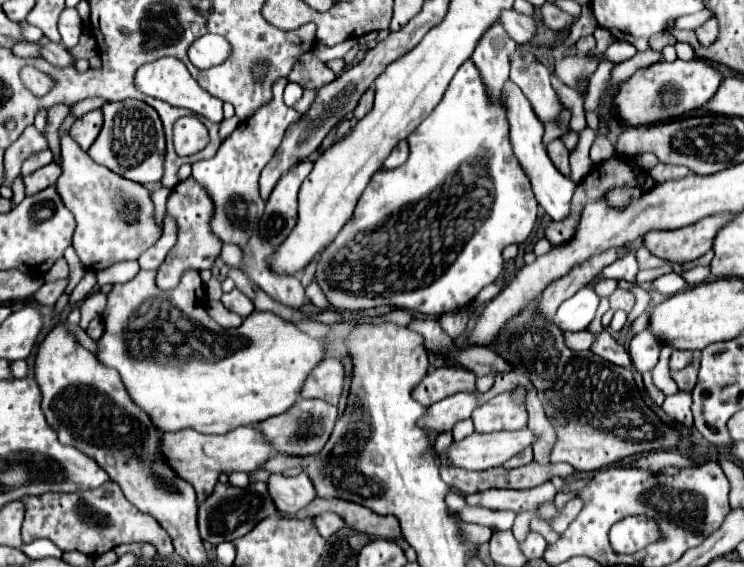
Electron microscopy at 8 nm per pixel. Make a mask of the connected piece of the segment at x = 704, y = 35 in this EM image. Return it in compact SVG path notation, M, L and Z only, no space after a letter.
M709 18L703 26L699 26L699 30L697 30L697 38L699 38L699 42L701 42L701 46L705 44L705 46L711 46L715 40L717 40L717 36L719 36L719 22L715 20L715 18Z

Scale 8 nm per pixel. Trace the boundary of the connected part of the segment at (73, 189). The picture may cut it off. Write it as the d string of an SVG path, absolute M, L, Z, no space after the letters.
M71 136L61 138L61 158L63 174L55 182L55 190L77 220L73 248L87 270L103 270L119 260L137 260L141 252L157 242L161 230L153 222L153 202L147 188L95 164Z

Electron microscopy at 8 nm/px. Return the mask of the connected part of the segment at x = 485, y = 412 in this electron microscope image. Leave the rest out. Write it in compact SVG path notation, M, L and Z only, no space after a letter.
M503 392L479 406L471 414L475 432L499 432L499 430L521 430L527 426L525 404L513 402L509 392Z

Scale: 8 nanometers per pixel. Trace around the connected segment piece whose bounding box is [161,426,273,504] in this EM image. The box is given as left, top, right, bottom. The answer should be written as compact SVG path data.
M255 426L235 428L221 436L209 436L187 428L179 432L161 434L161 454L165 456L165 462L169 462L169 466L175 470L175 474L195 488L197 502L201 504L211 496L219 474L223 472L251 474L255 468L259 468L265 462L265 458L269 458L269 454L273 454L273 448L269 446L269 442L265 442L265 436Z

